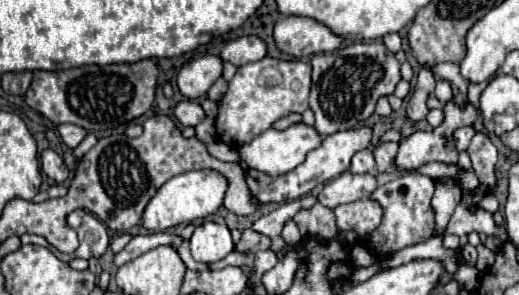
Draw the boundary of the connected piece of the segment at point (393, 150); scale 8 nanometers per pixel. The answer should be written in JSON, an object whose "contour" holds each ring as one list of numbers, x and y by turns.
{"contour":[[386,141,374,145,374,159,378,173,394,173,394,157,396,157,399,143]]}

